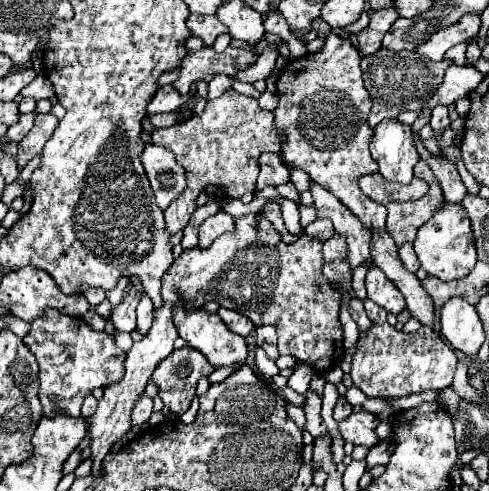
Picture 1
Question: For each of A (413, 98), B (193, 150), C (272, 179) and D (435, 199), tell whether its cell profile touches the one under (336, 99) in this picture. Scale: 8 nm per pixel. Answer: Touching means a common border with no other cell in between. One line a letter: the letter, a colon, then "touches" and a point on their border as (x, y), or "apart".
A: touches (368, 93)
B: touches (277, 130)
C: touches (282, 158)
D: touches (386, 228)

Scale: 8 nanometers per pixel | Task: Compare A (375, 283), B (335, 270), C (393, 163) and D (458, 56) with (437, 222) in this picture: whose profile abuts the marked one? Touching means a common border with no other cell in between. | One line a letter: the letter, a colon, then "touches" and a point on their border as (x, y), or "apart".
A: apart
B: apart
C: apart
D: apart

